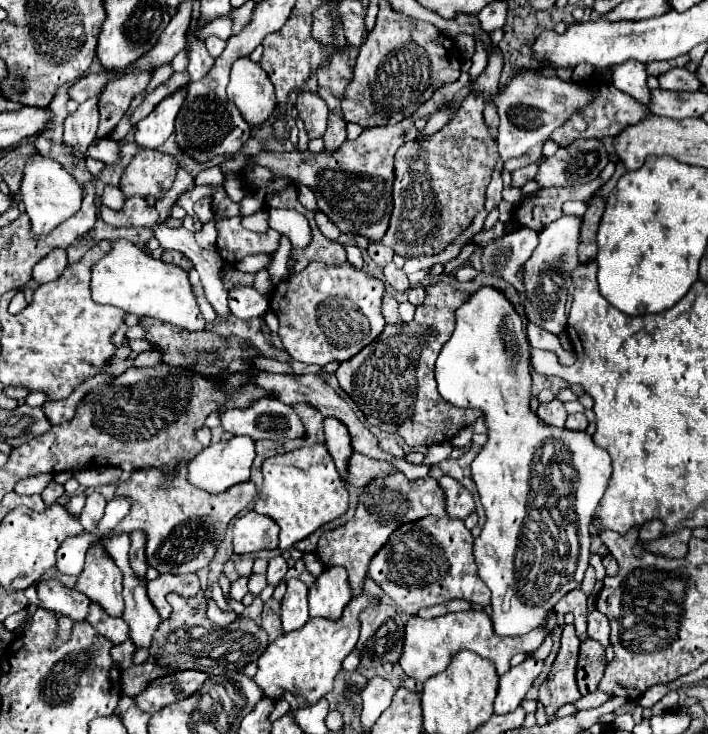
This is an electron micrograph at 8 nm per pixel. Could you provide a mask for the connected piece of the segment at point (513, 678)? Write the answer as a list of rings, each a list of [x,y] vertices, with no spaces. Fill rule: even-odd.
[[[527,657],[521,665],[511,667],[509,673],[499,677],[497,699],[495,699],[495,713],[511,713],[519,707],[525,693],[529,691],[535,677],[541,673],[543,661]]]

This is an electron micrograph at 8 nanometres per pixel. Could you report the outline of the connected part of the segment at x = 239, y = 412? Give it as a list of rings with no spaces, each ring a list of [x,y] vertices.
[[[269,397],[247,409],[231,409],[221,413],[221,425],[233,435],[247,435],[253,441],[283,441],[305,435],[305,427],[293,407]]]

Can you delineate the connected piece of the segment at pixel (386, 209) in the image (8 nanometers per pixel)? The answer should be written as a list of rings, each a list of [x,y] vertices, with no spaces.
[[[463,73],[457,83],[443,85],[419,111],[415,111],[413,117],[399,121],[397,125],[387,127],[373,127],[363,129],[363,133],[355,141],[345,141],[337,151],[321,151],[311,153],[307,151],[293,151],[293,153],[269,153],[261,151],[257,157],[251,159],[251,163],[259,163],[267,167],[275,177],[287,177],[295,183],[307,185],[315,197],[319,209],[343,231],[343,233],[359,233],[367,239],[381,239],[389,227],[389,217],[393,209],[393,155],[395,151],[407,143],[413,141],[417,135],[415,119],[431,113],[437,109],[441,101],[451,101],[453,95],[465,87],[469,75]]]

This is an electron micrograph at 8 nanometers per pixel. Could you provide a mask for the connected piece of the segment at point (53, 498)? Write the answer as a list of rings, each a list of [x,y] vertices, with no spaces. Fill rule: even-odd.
[[[51,481],[51,483],[49,483],[45,489],[43,489],[41,497],[43,497],[45,505],[47,505],[47,507],[51,507],[53,503],[57,503],[57,499],[59,499],[63,493],[65,493],[65,491],[63,491],[63,485],[59,485],[59,483]]]

